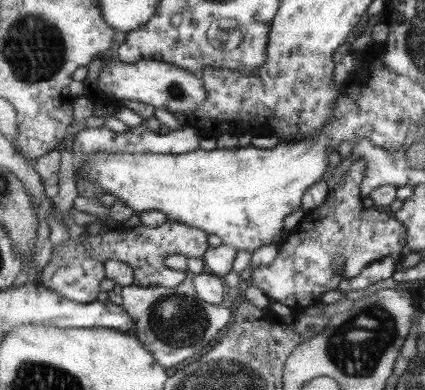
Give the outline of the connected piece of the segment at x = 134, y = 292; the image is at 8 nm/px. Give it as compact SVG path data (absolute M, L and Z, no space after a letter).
M174 254L165 260L165 266L174 271L185 273L182 283L175 287L144 287L135 284L117 285L109 292L109 300L122 306L135 320L135 333L138 340L145 344L159 364L165 368L173 368L185 359L191 358L195 352L205 346L211 346L213 340L219 341L223 330L229 327L233 318L231 306L226 309L222 305L208 303L198 293L194 280L196 275L189 271L187 257Z

